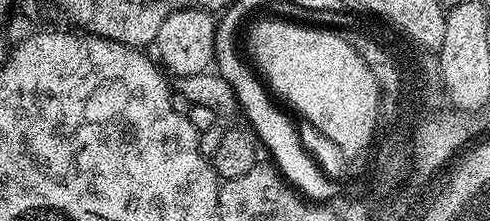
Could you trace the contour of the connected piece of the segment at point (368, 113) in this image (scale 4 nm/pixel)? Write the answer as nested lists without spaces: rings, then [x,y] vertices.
[[[289,19],[269,20],[260,22],[250,33],[253,64],[260,70],[265,84],[275,94],[278,92],[296,112],[303,113],[300,115],[319,128],[328,139],[334,143],[341,142],[346,150],[358,149],[369,137],[371,118],[374,117],[374,89],[371,88],[374,79],[369,66],[355,51],[353,44],[341,37],[341,32],[326,27],[311,27]]]

